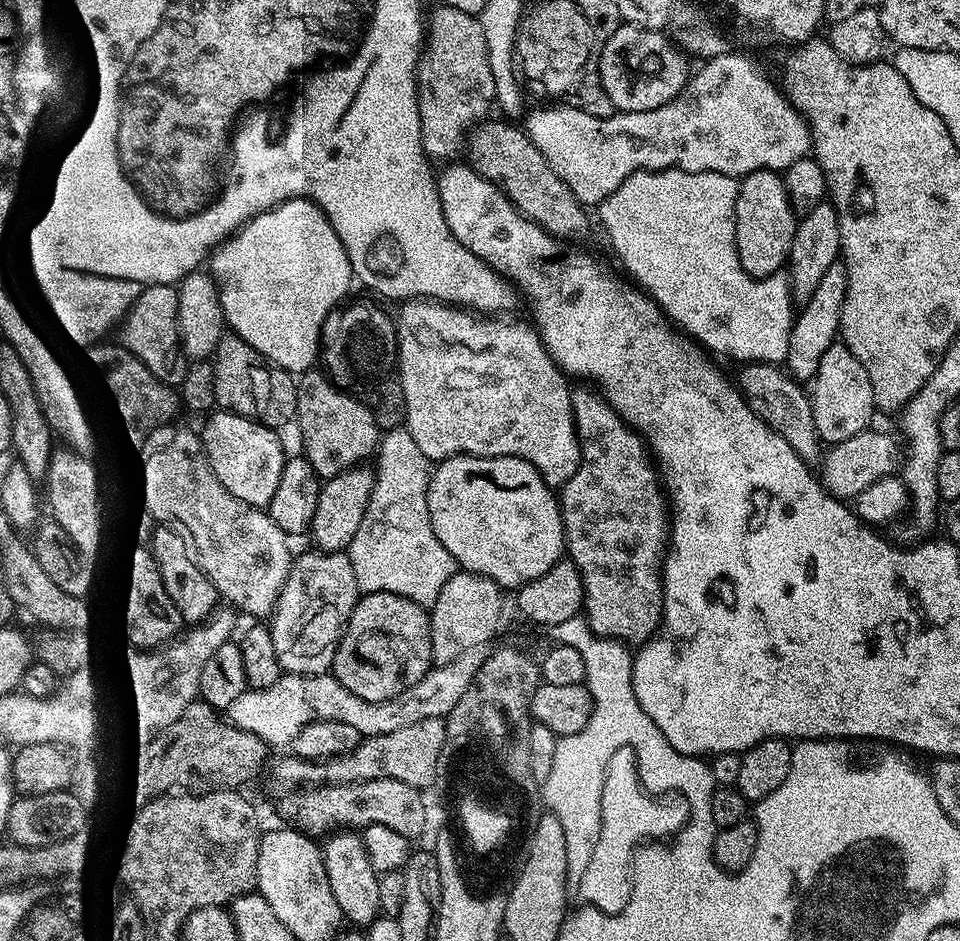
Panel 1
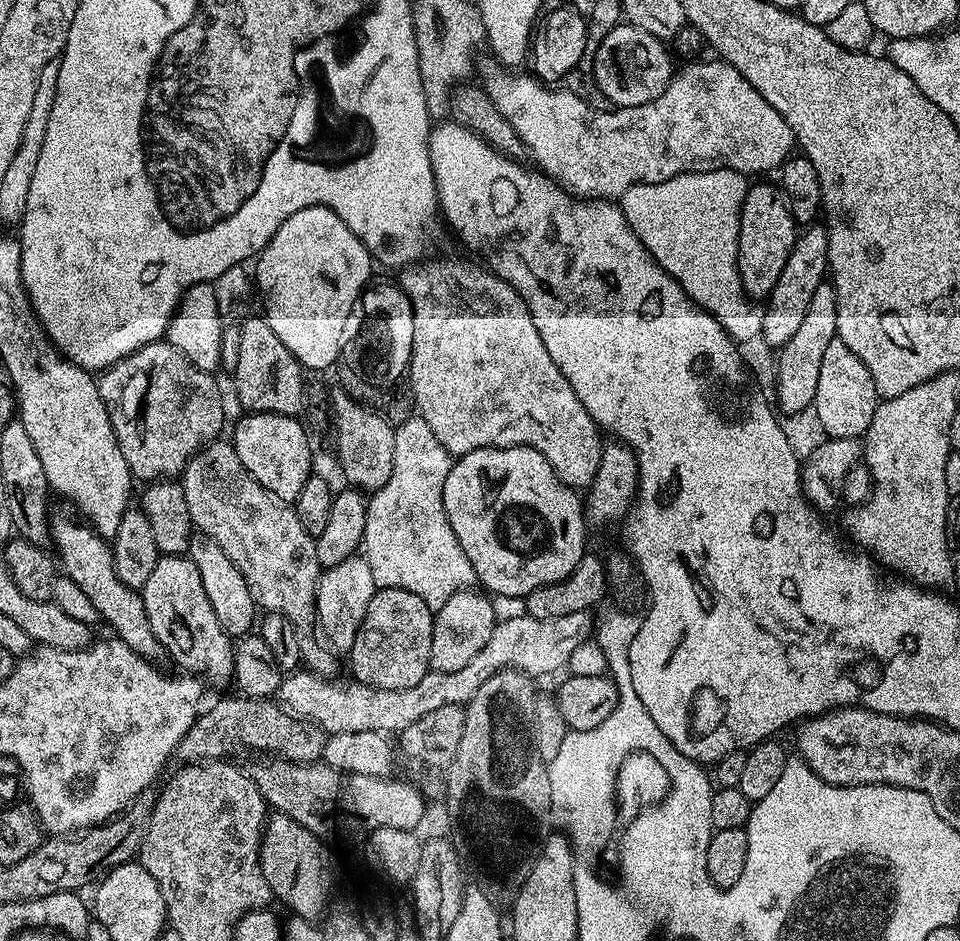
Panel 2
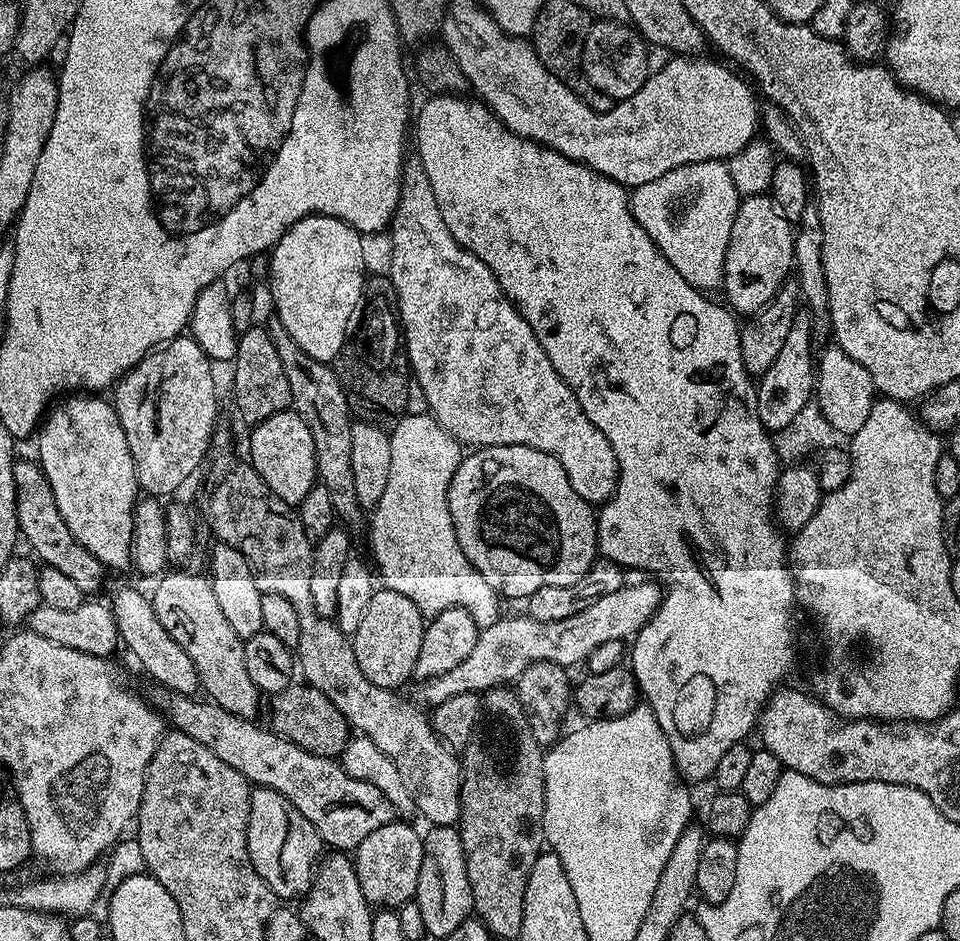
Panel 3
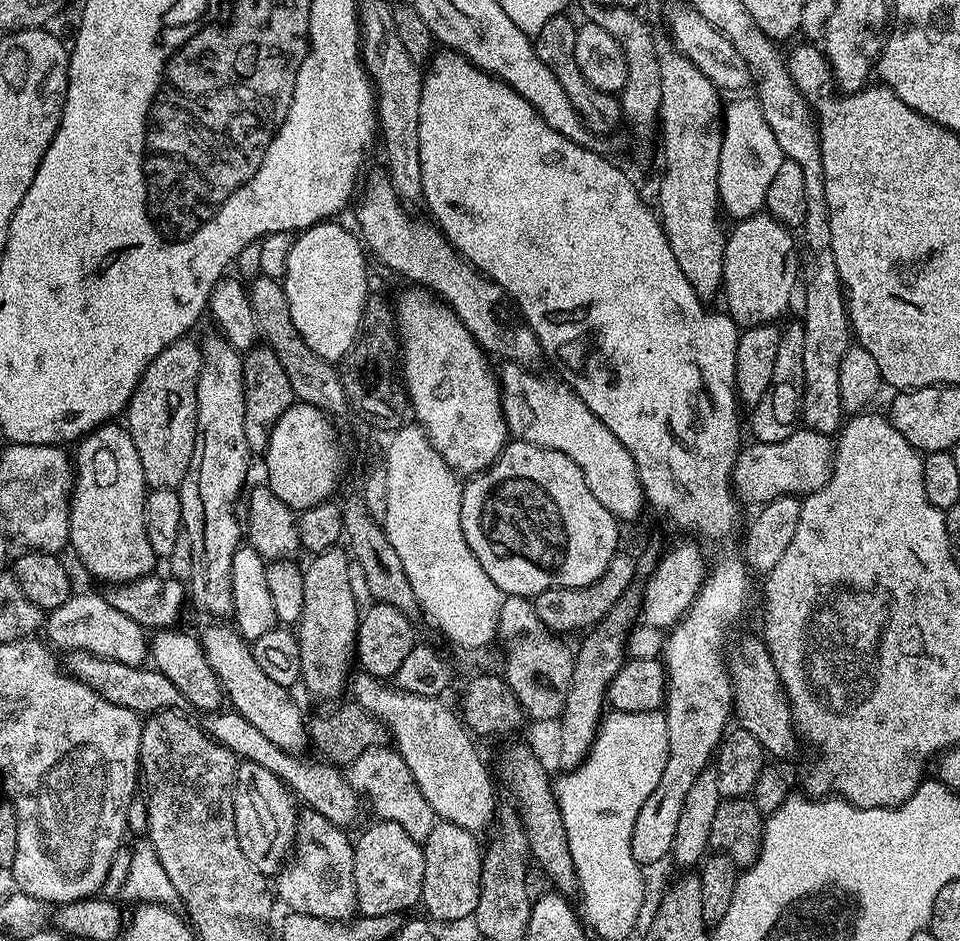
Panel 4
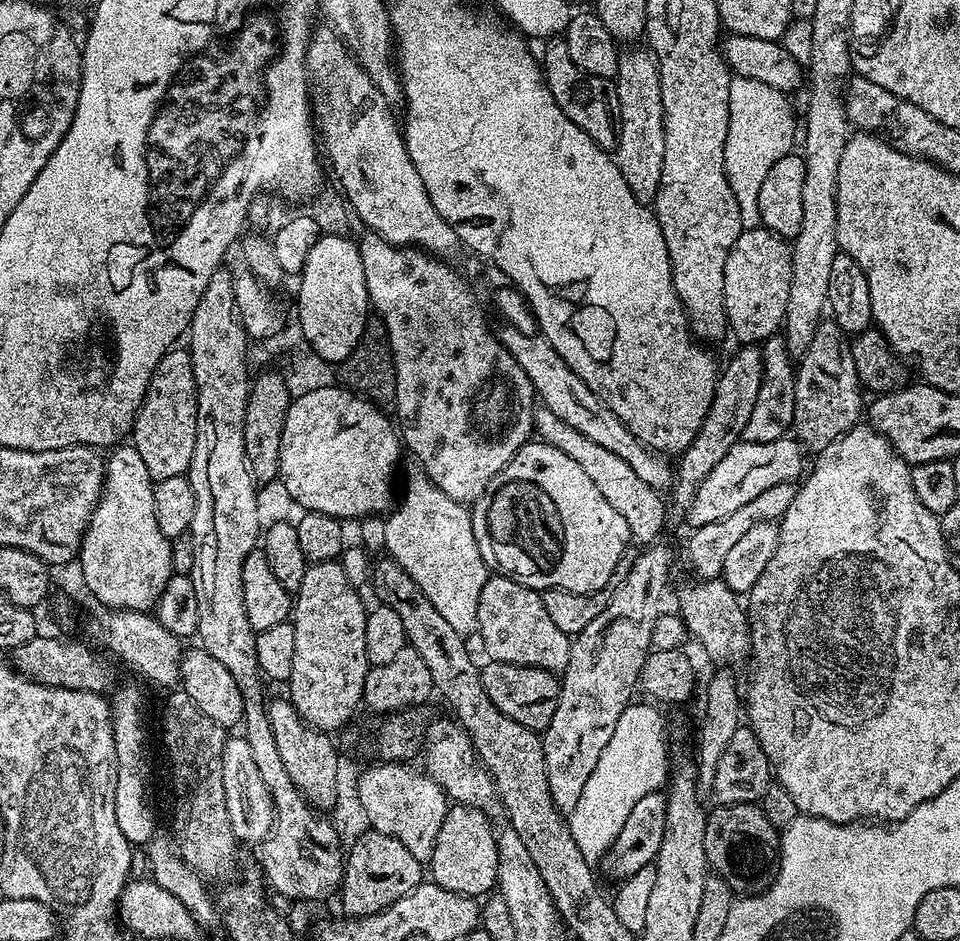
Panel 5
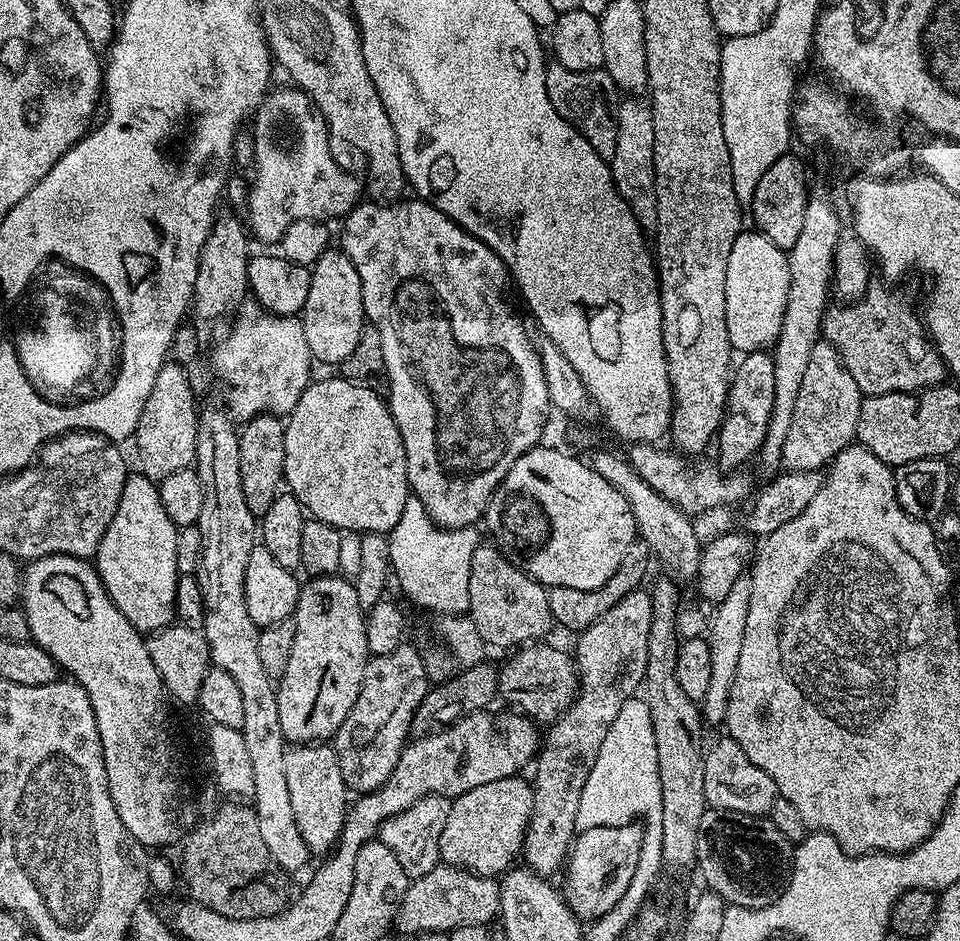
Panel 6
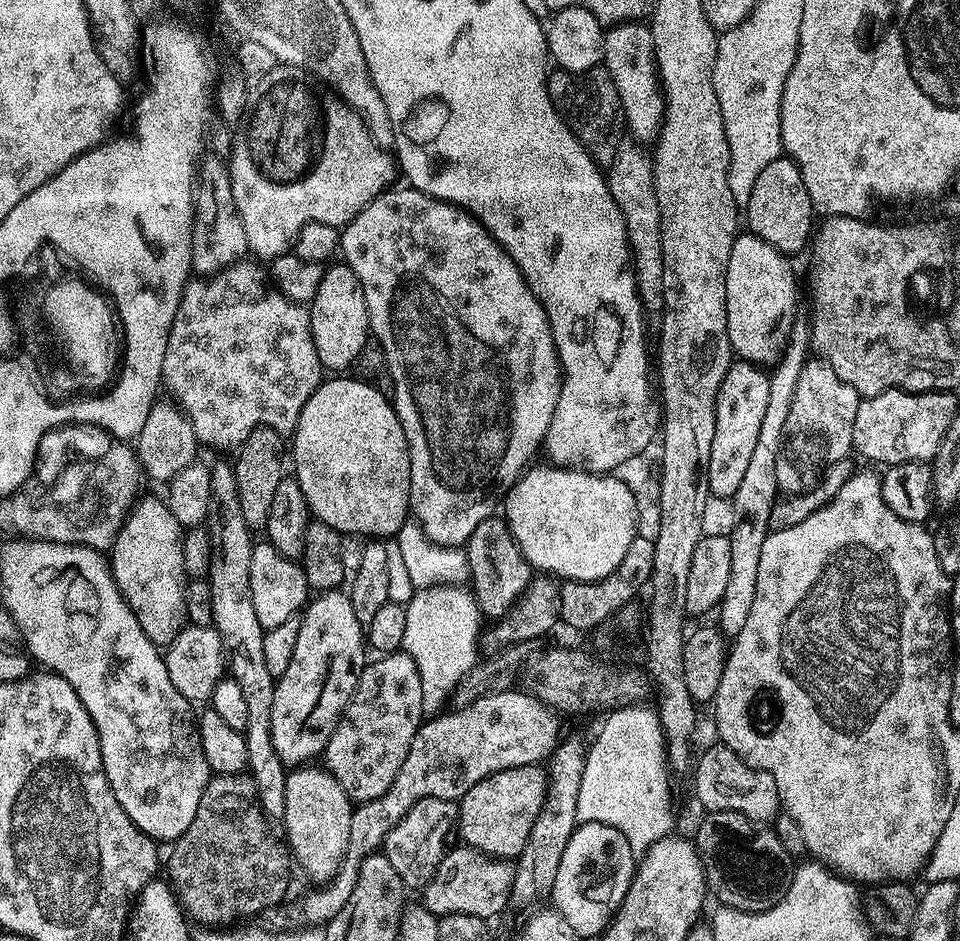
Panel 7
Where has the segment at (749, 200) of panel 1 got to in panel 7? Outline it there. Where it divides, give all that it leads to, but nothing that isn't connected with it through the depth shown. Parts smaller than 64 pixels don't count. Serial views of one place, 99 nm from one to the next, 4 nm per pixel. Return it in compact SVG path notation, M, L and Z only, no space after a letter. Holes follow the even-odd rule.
M751 234L737 235L730 250L730 262L726 266L726 326L733 353L739 359L747 360L749 364L775 365L784 352L784 347L788 345L792 325L797 323L796 276L792 273L792 264L788 260L791 259L785 253Z

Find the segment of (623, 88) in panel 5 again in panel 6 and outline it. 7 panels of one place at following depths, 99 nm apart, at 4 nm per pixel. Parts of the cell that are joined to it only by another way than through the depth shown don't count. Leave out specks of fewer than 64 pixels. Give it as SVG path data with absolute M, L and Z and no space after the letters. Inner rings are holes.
M624 98L616 109L618 122L618 146L610 161L612 181L618 194L630 206L634 218L645 230L655 229L658 218L658 198L656 197L656 175L654 174L654 122L652 109L640 98Z

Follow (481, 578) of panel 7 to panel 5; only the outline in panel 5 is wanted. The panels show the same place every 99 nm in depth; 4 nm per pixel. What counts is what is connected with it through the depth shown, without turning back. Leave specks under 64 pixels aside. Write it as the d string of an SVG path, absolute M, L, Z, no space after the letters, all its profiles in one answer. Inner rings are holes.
M507 574L489 575L488 581L482 586L482 594L478 594L478 618L476 619L478 637L484 643L488 660L498 662L510 662L527 668L545 668L553 674L563 674L566 670L566 662L570 662L571 639L558 626L550 614L546 614L546 606L542 606L542 595L537 589L527 588Z

